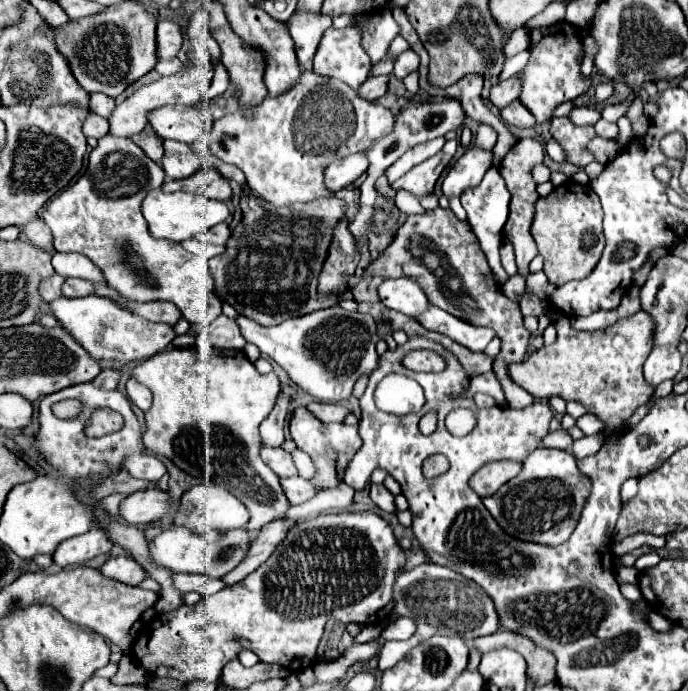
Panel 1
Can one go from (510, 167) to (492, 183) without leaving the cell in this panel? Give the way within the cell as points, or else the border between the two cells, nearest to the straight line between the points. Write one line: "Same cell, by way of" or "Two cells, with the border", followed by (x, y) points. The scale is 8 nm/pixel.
Two cells, with the border (498, 167), (511, 195), (508, 220), (503, 228), (504, 239)

